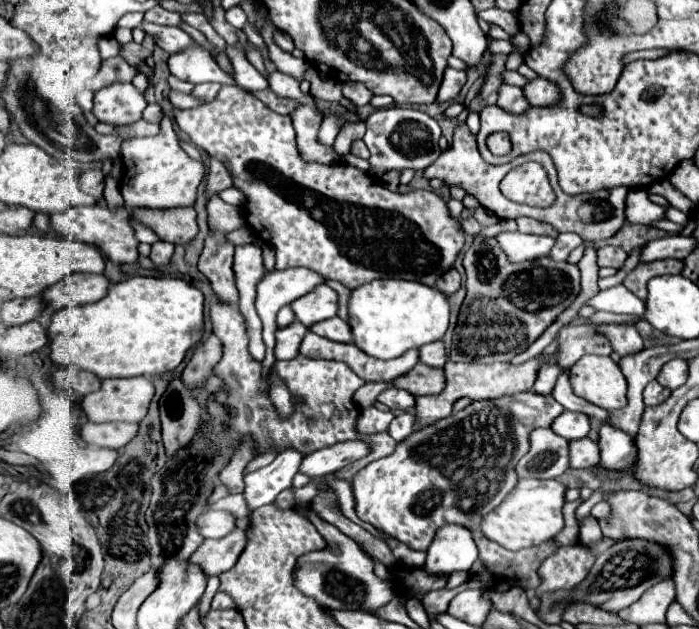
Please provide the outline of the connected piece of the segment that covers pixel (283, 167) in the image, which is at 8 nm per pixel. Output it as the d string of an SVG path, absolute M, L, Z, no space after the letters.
M222 85L220 95L212 103L204 103L188 111L176 109L174 119L176 125L190 135L196 147L222 161L234 177L234 187L246 197L242 205L246 223L264 243L274 247L276 269L308 267L318 275L324 275L324 279L344 283L348 289L356 289L384 277L408 279L434 287L436 279L454 267L454 261L464 247L466 239L462 221L452 217L440 195L422 189L402 195L386 189L358 167L304 161L300 157L294 127L288 115L268 109L260 99L238 85Z

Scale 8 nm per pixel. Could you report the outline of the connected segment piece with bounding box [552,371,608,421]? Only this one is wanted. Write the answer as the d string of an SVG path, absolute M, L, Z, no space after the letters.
M564 371L564 375L560 375L554 391L552 391L552 397L568 411L580 411L580 413L586 413L590 417L596 417L600 421L606 421L608 419L608 411L606 409L600 409L592 403L588 403L586 399L582 397L576 397L572 393L572 387L570 387L570 381L568 381L568 373Z

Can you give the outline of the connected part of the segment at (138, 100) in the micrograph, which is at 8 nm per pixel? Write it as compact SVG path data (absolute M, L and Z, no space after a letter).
M114 83L94 95L92 113L100 123L126 125L140 121L144 109L144 95L138 93L132 83Z

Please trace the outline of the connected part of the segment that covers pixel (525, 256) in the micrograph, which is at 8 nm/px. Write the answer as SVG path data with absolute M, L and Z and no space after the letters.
M500 231L494 239L496 243L500 243L500 249L508 255L508 259L512 259L512 263L540 259L548 255L550 247L554 245L552 237L526 235L520 231Z

